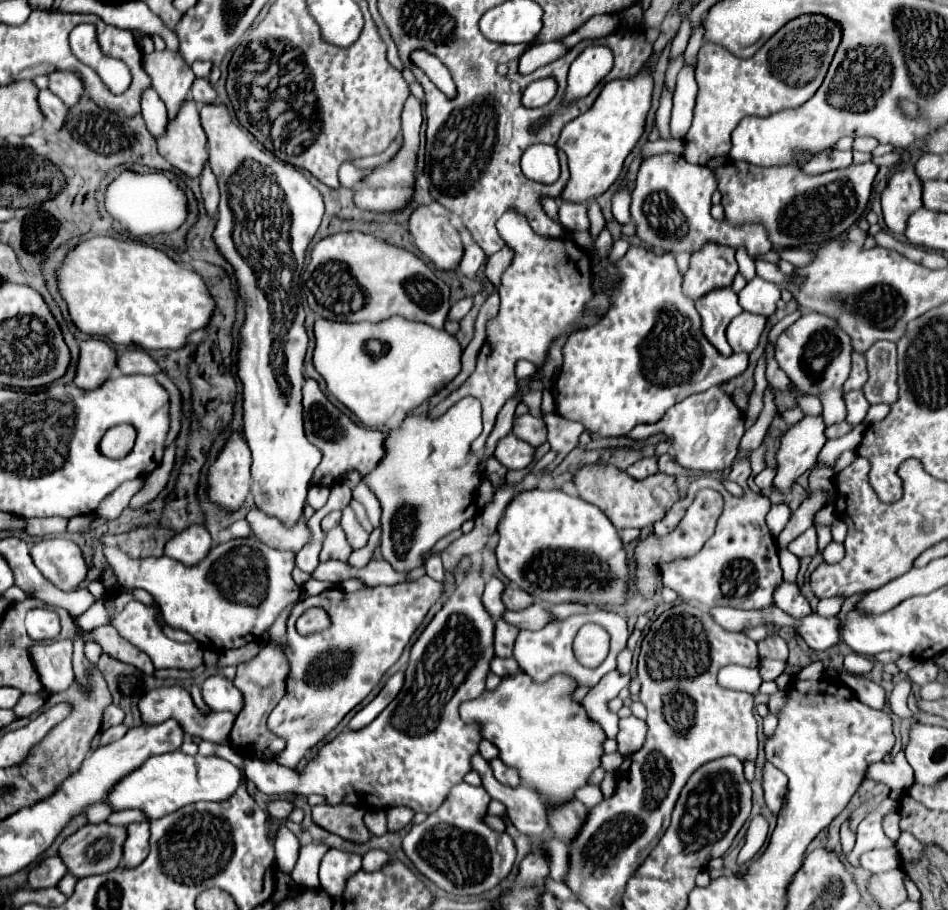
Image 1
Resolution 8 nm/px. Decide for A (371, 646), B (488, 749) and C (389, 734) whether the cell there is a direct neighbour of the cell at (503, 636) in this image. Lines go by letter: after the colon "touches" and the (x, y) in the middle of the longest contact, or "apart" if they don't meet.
A: apart
B: apart
C: touches (493, 638)

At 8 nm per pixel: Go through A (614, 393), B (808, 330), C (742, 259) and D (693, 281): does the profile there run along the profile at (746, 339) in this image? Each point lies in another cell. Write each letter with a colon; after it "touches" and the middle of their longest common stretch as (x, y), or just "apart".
A: touches (741, 351)
B: apart
C: apart
D: apart

